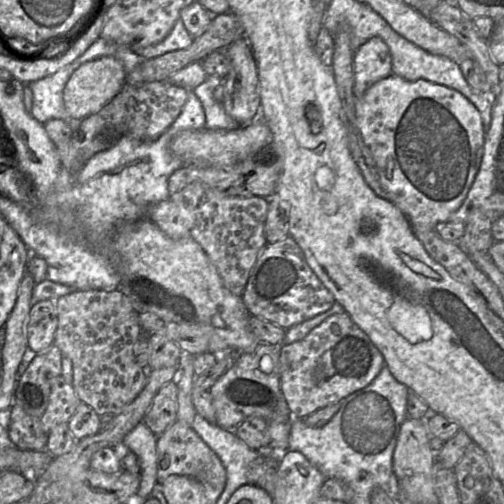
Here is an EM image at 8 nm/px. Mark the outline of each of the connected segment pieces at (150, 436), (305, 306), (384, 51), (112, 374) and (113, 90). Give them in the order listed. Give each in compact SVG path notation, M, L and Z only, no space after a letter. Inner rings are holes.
M140 422L123 439L120 449L129 449L140 460L140 486L137 496L141 500L147 499L157 483L157 437Z
M290 236L266 244L251 270L241 298L251 315L284 329L326 312L335 303L332 293L309 267L303 251Z
M373 37L354 52L354 93L361 97L374 83L392 74L391 53L385 42Z
M119 290L74 291L55 302L58 324L54 345L60 349L63 357L72 361L72 386L77 396L99 415L121 413L139 395L148 381L148 370L137 364L133 352L136 341L141 337L138 311Z
M104 56L82 64L72 73L63 89L67 113L74 119L83 119L97 113L125 86L126 76L123 64L113 56Z

